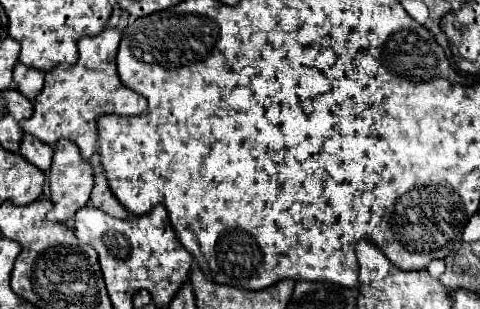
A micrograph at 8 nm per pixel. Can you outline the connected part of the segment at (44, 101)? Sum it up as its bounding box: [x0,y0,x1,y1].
[22,26,148,158]

